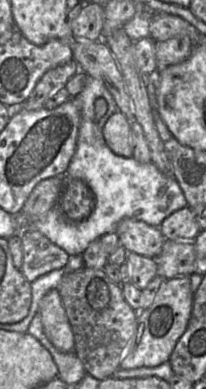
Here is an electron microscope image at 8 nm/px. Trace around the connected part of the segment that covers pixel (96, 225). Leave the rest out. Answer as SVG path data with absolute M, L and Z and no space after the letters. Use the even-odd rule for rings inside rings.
M87 75L84 88L75 99L81 112L81 122L76 150L66 175L84 181L91 188L96 200L94 210L87 219L72 221L66 218L58 202L43 216L32 218L28 230L41 232L70 256L83 254L92 241L104 234L114 233L122 219L136 219L160 227L165 218L188 205L172 174L162 173L152 162L140 163L132 157L119 156L107 146L103 128L107 120L120 111L102 80ZM99 98L105 99L108 105L102 116L95 111L95 102Z

